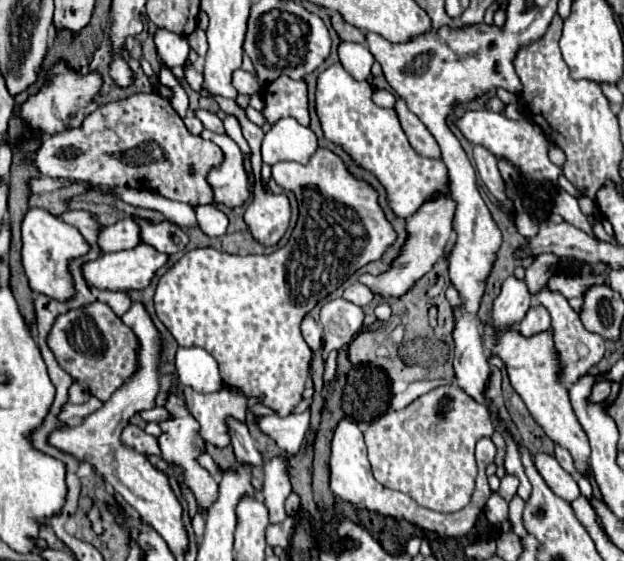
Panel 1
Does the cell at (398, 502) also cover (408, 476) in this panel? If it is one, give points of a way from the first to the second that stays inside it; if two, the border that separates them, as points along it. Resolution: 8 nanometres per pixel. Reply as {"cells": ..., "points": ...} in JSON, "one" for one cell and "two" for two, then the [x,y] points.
{"cells":"two","points":[[366,442],[372,473],[384,487],[389,487],[409,495],[418,505],[426,507],[426,509],[439,511],[440,513],[453,512]]}

